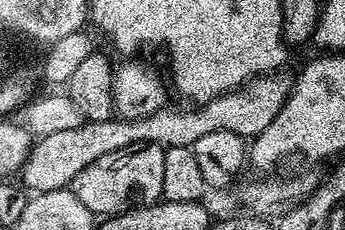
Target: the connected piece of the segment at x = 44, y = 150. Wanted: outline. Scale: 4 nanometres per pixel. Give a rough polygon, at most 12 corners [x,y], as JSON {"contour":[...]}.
{"contour":[[281,72],[180,110],[110,116],[32,143],[20,181],[72,187],[87,164],[140,142],[252,140],[289,99]]}

